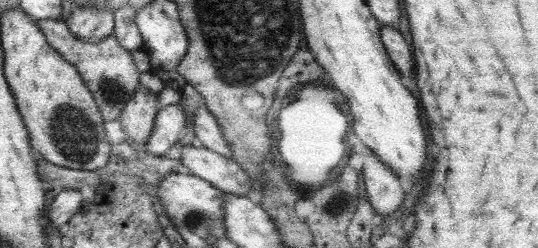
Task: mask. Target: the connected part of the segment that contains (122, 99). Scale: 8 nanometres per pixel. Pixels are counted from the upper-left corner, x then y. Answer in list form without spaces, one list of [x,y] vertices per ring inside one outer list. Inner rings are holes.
[[[58,19],[36,20],[36,23],[45,37],[45,42],[48,42],[65,62],[75,67],[98,106],[102,122],[116,120],[120,116],[120,109],[131,98],[138,85],[139,73],[131,61],[129,50],[123,50],[112,34],[99,42],[81,42],[71,35],[67,25]]]

